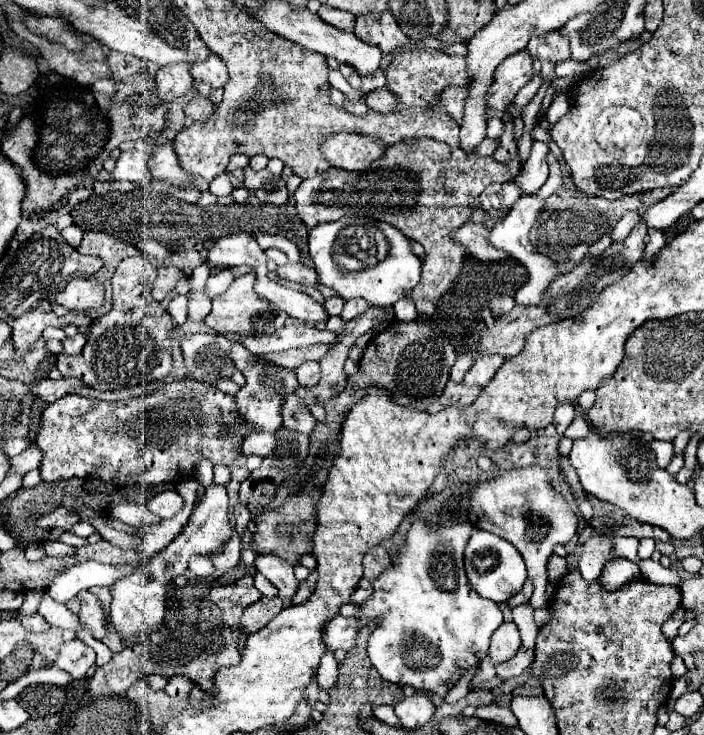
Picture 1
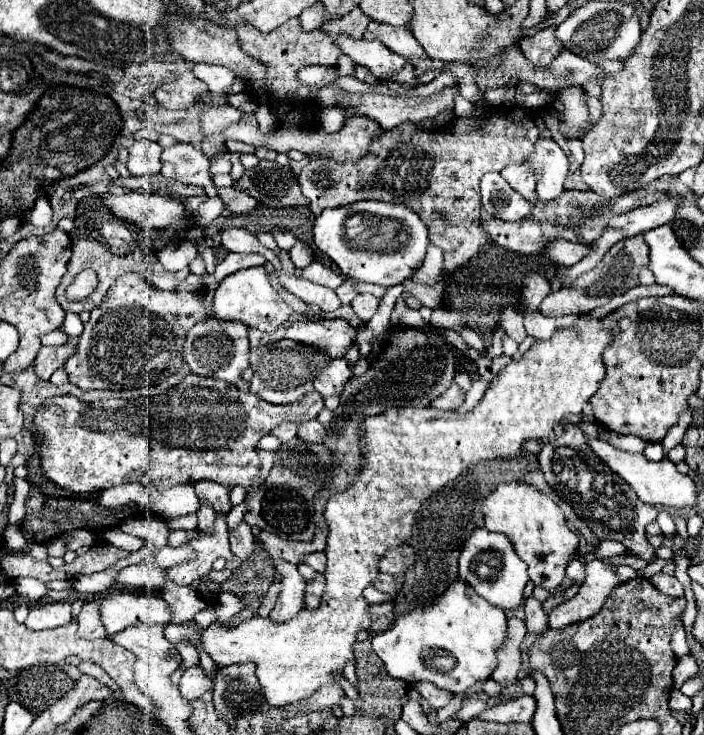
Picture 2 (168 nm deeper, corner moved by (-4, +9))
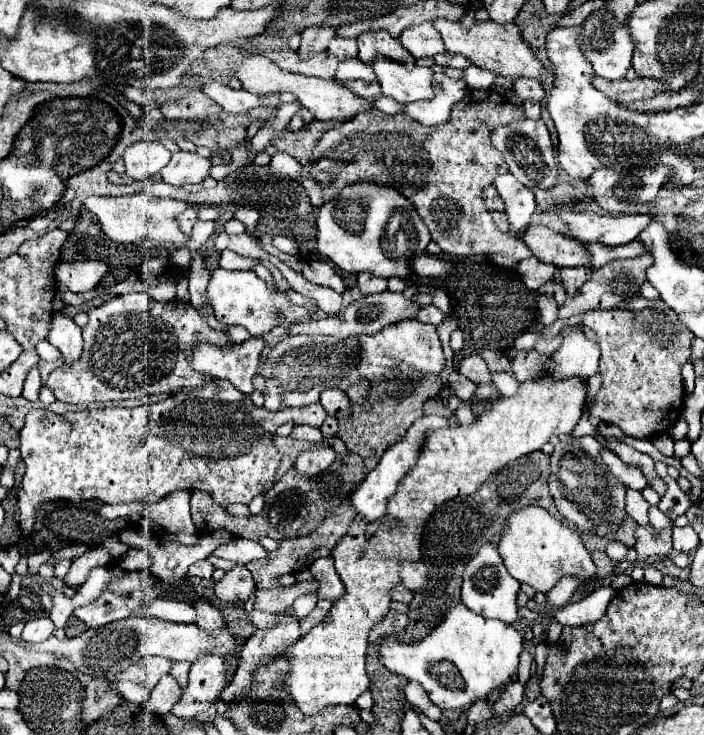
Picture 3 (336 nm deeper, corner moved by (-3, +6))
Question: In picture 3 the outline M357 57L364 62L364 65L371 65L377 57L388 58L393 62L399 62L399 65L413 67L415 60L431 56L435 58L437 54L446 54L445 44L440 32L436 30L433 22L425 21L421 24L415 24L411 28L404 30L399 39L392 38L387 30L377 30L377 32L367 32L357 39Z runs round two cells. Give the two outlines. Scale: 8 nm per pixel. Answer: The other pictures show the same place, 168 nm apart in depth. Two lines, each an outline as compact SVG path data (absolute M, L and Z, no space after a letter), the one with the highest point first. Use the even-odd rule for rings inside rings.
M430 21L415 24L404 30L399 36L399 42L415 60L427 56L435 58L437 54L447 53L440 32Z
M387 30L367 32L357 39L357 57L364 65L371 65L377 57L388 58L399 65L413 67L415 59L405 50L399 39L392 38Z

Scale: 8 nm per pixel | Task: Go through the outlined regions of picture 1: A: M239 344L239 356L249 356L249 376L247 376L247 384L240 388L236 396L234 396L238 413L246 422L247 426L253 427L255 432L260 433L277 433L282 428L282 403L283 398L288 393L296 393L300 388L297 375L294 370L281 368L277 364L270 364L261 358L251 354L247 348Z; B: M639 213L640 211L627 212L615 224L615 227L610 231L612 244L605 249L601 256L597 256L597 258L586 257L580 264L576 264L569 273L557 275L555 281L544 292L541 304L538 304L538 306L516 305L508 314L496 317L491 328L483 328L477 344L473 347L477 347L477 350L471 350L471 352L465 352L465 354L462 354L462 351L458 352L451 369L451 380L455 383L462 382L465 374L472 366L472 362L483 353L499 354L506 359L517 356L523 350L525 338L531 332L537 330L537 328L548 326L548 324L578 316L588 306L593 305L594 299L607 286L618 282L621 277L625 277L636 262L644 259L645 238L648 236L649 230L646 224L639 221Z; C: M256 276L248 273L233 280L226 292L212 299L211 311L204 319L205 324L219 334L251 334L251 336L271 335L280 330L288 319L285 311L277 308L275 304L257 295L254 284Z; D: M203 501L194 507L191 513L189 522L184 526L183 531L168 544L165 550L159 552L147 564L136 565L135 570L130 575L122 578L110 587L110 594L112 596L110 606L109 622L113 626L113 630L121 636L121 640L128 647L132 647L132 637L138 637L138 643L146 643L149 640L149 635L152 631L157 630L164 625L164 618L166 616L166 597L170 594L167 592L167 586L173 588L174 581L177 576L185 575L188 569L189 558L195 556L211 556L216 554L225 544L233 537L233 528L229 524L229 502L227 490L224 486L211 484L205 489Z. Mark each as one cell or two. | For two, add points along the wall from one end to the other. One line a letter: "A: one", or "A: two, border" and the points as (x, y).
A: one
B: two, border (639, 221), (624, 239), (612, 242)
C: one
D: one

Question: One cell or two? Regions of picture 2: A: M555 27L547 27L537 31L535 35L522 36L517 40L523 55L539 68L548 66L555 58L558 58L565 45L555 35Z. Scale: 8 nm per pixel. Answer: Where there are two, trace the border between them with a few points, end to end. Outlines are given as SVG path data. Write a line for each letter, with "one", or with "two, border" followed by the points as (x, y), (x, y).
A: one

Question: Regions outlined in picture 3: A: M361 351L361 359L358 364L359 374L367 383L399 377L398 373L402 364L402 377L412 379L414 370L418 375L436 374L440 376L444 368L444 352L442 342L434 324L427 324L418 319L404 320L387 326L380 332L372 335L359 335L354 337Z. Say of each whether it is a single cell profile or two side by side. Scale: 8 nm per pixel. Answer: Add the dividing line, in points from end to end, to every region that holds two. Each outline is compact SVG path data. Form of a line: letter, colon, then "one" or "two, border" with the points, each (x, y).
A: one

